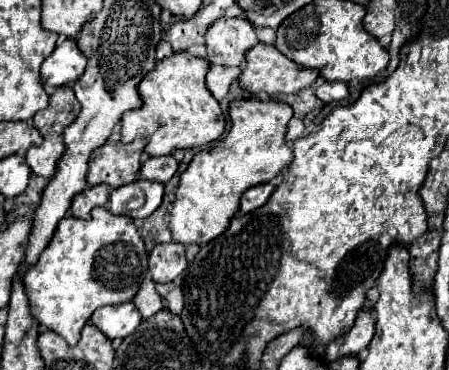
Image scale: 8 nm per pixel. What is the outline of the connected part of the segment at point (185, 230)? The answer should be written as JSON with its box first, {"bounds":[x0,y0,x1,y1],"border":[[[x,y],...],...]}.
{"bounds":[148,98,292,282],"border":[[[242,98],[230,102],[228,112],[232,120],[230,132],[214,148],[194,154],[180,176],[168,224],[174,242],[154,244],[148,256],[148,270],[154,282],[172,282],[186,268],[186,248],[182,244],[206,244],[222,234],[230,218],[238,212],[240,194],[250,186],[270,182],[292,162],[292,150],[284,138],[288,120],[292,118],[292,108],[286,102]]]}

